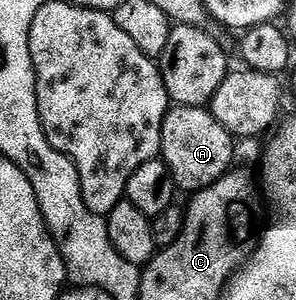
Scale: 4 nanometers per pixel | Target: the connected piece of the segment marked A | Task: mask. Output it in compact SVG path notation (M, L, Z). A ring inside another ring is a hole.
M202 107L170 108L161 125L161 159L170 182L176 187L196 193L228 174L233 157L232 134L214 120L210 110Z

